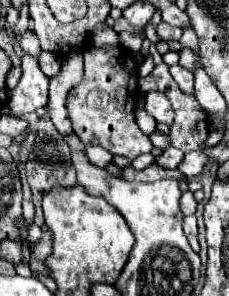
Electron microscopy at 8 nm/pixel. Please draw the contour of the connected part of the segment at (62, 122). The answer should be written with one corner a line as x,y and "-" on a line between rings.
72,53
71,57
63,59
65,67
62,67
59,74
50,78
48,89
48,115
54,127
66,135
72,131
72,123
68,119
66,111
66,97
70,90
78,85
83,78
83,56
82,53

